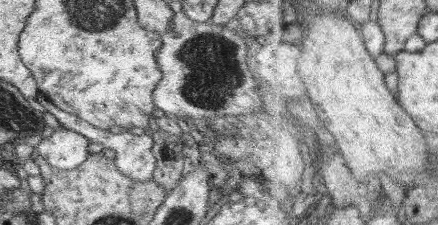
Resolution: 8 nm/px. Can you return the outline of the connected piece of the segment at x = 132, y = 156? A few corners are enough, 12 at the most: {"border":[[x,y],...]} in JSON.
{"border":[[42,93],[36,99],[65,129],[114,149],[119,172],[153,179],[151,136],[114,135],[60,110]]}

